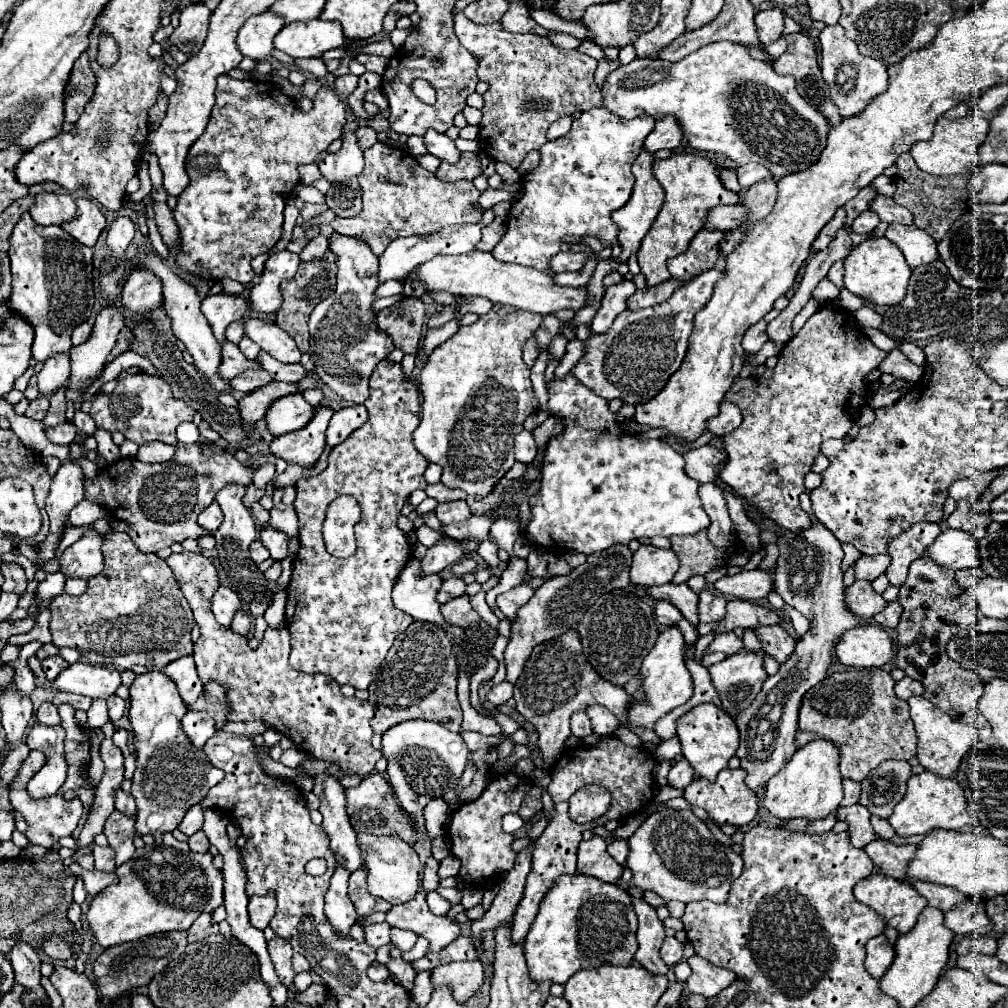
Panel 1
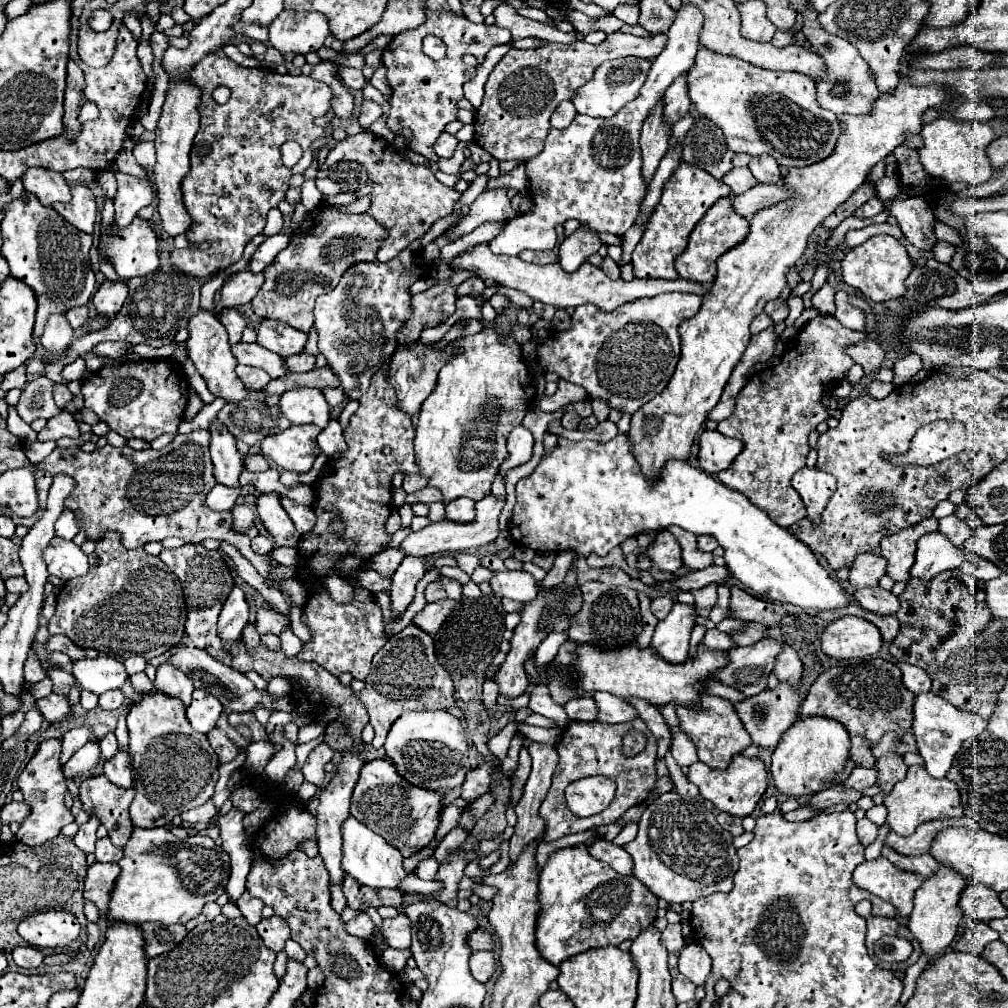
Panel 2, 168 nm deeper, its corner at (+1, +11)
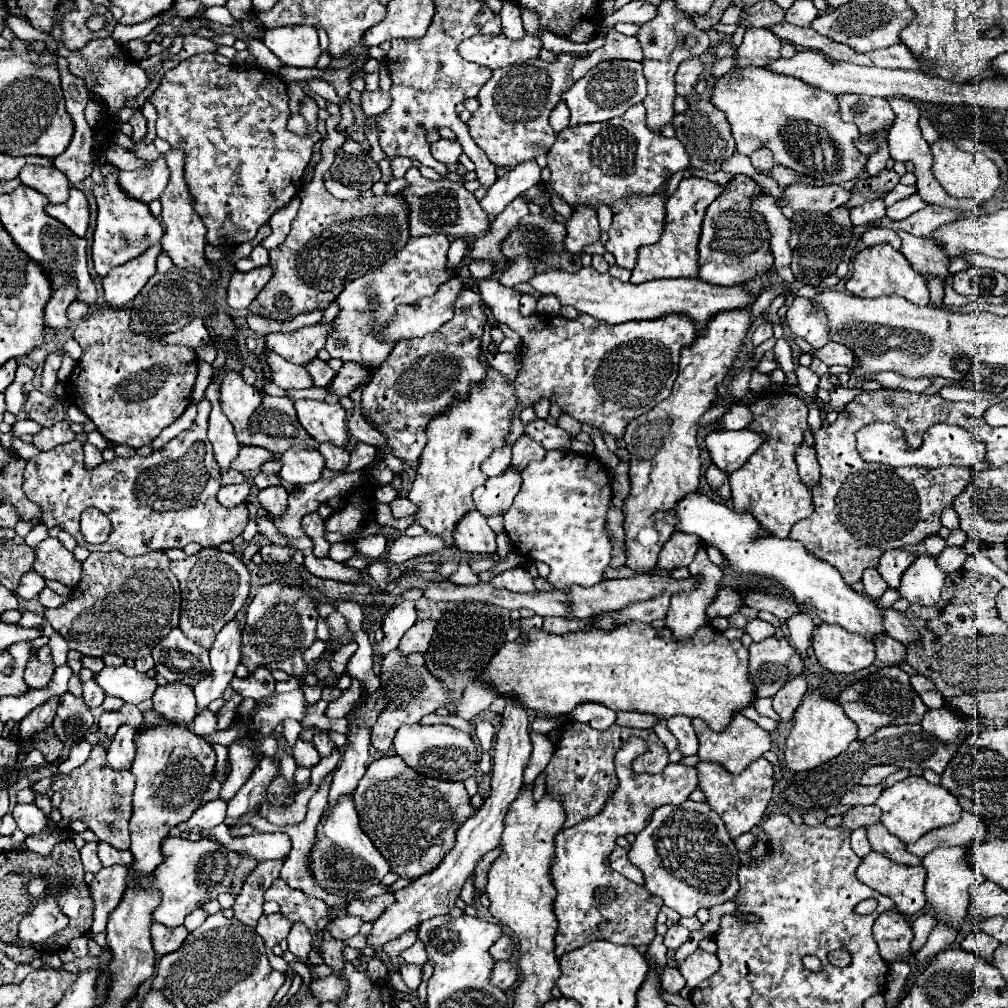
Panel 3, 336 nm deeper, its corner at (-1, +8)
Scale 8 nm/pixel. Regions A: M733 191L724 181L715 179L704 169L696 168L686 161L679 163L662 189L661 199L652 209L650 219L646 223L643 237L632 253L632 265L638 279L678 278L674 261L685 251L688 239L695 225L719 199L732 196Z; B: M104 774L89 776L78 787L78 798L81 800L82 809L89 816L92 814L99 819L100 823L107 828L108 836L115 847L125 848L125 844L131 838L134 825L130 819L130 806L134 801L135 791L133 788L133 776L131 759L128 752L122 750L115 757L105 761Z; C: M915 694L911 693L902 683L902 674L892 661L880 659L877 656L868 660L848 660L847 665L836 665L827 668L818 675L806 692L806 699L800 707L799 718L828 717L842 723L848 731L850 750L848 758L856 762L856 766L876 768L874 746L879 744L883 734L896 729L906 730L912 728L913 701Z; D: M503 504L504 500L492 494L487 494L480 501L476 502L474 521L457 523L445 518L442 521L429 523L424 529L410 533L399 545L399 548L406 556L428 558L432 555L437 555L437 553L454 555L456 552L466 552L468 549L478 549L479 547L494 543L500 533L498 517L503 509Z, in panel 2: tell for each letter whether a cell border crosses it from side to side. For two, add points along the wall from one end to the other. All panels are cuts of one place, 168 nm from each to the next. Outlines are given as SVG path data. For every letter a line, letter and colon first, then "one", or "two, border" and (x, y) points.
A: one
B: two, border (105, 774), (110, 782), (123, 788), (131, 788)
C: one
D: one

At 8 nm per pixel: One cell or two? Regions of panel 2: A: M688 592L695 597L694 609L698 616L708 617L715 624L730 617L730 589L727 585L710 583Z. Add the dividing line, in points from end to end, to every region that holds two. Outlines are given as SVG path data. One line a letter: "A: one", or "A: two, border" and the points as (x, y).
A: two, border (718, 585), (716, 600), (708, 617)

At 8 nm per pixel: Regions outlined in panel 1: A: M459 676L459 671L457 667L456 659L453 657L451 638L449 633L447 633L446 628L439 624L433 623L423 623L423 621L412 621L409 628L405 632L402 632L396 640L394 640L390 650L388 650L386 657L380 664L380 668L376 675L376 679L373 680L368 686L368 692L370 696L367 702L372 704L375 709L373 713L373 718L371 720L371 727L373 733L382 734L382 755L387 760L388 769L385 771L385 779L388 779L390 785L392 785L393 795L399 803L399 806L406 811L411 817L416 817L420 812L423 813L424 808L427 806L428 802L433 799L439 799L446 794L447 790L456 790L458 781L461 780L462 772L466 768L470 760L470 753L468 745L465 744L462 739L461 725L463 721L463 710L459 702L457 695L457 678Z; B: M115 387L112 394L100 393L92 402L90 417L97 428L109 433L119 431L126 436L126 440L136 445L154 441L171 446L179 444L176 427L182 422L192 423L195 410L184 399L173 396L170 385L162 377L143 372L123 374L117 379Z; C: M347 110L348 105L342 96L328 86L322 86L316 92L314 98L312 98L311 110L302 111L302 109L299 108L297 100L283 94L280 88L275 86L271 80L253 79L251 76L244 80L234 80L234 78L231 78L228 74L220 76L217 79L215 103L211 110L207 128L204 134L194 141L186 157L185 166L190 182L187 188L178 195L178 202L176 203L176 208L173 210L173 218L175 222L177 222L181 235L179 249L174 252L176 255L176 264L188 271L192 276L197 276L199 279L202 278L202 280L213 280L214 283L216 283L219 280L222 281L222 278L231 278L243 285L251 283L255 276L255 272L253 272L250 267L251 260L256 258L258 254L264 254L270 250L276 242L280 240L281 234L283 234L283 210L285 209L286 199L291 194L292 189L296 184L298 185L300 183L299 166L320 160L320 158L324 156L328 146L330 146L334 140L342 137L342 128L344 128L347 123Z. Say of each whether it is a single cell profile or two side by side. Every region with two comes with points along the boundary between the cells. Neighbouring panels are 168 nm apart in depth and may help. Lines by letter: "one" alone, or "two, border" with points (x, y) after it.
A: two, border (458, 732), (452, 731), (442, 723), (432, 719), (410, 718), (392, 725), (382, 734)
B: one
C: one

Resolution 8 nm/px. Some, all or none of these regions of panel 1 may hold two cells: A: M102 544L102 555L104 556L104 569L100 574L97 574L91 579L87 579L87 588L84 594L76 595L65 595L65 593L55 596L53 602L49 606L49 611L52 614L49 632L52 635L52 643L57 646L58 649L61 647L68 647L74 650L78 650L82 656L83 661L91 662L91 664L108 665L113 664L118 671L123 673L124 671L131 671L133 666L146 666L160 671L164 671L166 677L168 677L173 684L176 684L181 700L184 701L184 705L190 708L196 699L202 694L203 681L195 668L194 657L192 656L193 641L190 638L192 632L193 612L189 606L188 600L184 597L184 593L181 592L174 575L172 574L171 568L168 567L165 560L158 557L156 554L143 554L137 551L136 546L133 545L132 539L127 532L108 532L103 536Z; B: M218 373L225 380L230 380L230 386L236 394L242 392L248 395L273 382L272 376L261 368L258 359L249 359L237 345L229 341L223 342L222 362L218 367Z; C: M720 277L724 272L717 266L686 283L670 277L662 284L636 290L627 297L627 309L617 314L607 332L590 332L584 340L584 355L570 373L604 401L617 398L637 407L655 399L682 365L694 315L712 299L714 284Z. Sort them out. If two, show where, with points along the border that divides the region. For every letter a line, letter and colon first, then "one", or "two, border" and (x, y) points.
A: two, border (191, 655), (187, 653), (173, 659), (163, 670)
B: two, border (260, 367), (242, 371), (230, 380)
C: two, border (683, 284), (660, 303), (636, 309), (627, 309)

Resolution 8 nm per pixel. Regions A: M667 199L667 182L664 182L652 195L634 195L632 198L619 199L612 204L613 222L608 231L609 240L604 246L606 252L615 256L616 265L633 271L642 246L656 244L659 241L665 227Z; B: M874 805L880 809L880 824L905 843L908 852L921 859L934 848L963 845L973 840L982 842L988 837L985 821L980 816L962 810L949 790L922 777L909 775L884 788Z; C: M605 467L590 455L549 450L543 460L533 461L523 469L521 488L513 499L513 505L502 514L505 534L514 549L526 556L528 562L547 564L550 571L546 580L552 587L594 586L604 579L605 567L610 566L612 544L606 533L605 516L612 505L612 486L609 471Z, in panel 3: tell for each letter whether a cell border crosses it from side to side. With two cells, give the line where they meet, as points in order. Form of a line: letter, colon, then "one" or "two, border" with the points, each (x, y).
A: one
B: two, border (962, 810), (960, 817), (955, 822), (929, 830), (912, 843), (906, 845)
C: one

